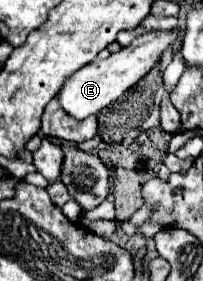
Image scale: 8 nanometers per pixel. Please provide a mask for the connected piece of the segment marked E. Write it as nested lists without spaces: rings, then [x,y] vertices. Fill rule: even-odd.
[[[172,29],[172,31],[150,31],[140,37],[136,37],[128,47],[120,49],[118,53],[110,55],[108,59],[96,59],[76,71],[62,87],[62,91],[56,95],[62,109],[68,111],[76,119],[84,119],[88,115],[94,115],[102,111],[106,105],[116,101],[124,91],[128,91],[132,85],[136,85],[144,75],[150,73],[154,65],[160,63],[160,57],[184,37],[184,31]]]

